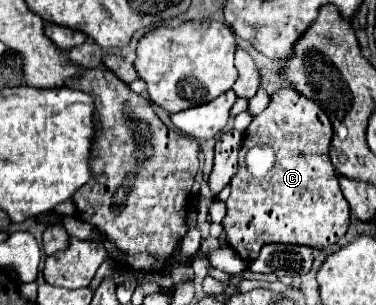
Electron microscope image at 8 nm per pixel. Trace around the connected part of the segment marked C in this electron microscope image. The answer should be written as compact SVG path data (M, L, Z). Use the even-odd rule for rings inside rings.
M281 88L271 94L269 106L253 118L245 130L243 146L238 153L239 170L231 180L231 196L225 202L227 214L223 218L227 242L249 264L253 262L263 244L305 244L311 248L327 248L349 228L349 204L341 194L335 166L329 160L329 144L333 126L329 116L317 102L305 98L295 88Z

